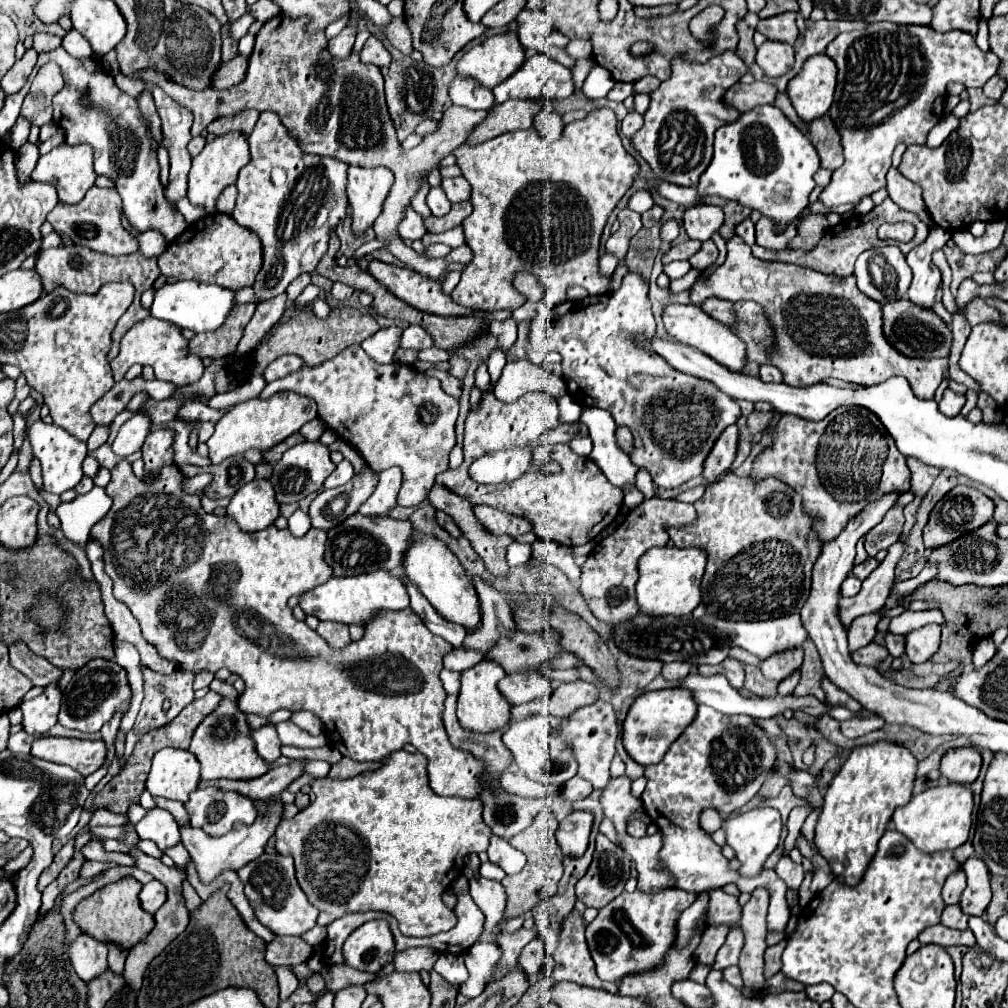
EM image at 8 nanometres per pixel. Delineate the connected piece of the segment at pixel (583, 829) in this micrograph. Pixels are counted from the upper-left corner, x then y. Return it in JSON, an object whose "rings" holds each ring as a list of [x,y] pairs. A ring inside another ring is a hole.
{"rings":[[[571,812],[557,828],[557,844],[565,856],[583,856],[587,850],[593,816],[589,812]]]}

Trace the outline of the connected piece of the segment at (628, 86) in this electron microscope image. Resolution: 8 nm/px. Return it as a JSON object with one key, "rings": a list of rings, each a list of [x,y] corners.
{"rings":[[[617,82],[613,90],[607,94],[607,100],[623,102],[627,96],[633,96],[633,84],[631,82]]]}

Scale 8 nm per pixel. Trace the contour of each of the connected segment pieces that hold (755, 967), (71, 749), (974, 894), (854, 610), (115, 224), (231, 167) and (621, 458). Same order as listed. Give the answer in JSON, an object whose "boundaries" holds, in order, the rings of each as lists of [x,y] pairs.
{"boundaries":[[[[757,888],[751,894],[751,900],[743,906],[743,916],[741,916],[741,930],[745,934],[745,946],[741,950],[739,958],[739,968],[743,974],[743,982],[751,990],[761,990],[765,984],[763,978],[763,954],[767,950],[767,904],[769,904],[769,894],[765,888]]],[[[35,738],[31,746],[31,754],[49,760],[55,764],[67,764],[75,768],[81,776],[93,774],[101,768],[105,760],[105,744],[103,740],[77,740],[77,738]]],[[[975,856],[963,864],[963,870],[967,872],[967,888],[959,900],[959,906],[967,916],[981,916],[991,902],[991,874],[985,862]]],[[[903,542],[893,544],[889,548],[887,558],[863,582],[859,594],[853,598],[841,598],[839,600],[839,616],[845,624],[845,628],[849,628],[853,618],[883,608],[885,598],[889,596],[891,586],[895,582],[895,566],[903,554],[905,554],[905,544]]],[[[93,186],[93,190],[89,190],[83,198],[83,202],[79,204],[57,204],[47,220],[51,222],[51,226],[55,228],[57,234],[71,238],[75,244],[79,246],[87,246],[99,252],[109,252],[109,254],[129,254],[137,250],[137,242],[135,238],[121,226],[121,198],[117,194],[115,188],[99,188]]],[[[229,132],[225,136],[219,136],[215,140],[207,142],[205,150],[193,158],[193,166],[189,172],[189,190],[187,190],[189,202],[193,206],[205,208],[207,214],[213,214],[215,206],[217,206],[217,198],[229,184],[237,182],[239,170],[243,166],[247,166],[249,160],[251,160],[251,154],[249,154],[249,142],[247,142],[245,134]]],[[[583,406],[579,422],[587,424],[593,442],[589,458],[605,472],[607,480],[621,490],[627,484],[635,486],[635,476],[639,470],[631,458],[625,456],[625,452],[621,452],[615,444],[615,420],[611,412],[599,406]]]]}

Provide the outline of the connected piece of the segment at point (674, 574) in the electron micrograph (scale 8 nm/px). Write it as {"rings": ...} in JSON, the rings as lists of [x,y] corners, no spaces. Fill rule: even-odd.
{"rings":[[[651,548],[639,558],[637,604],[647,616],[689,616],[701,602],[701,576],[705,570],[705,552],[681,548]]]}

